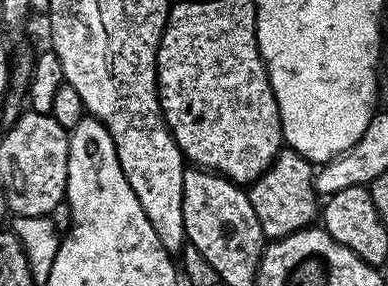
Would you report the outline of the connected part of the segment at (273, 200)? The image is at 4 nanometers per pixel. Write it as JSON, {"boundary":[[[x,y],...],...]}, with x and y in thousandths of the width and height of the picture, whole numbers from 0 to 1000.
{"boundary":[[[747,521],[722,524],[711,556],[675,619],[634,657],[642,717],[652,717],[652,745],[678,804],[680,839],[732,836],[776,801],[804,790],[827,752],[827,696],[812,661],[812,598],[807,577],[786,549],[776,549]]]}

